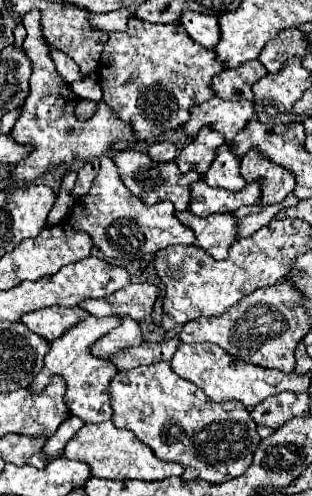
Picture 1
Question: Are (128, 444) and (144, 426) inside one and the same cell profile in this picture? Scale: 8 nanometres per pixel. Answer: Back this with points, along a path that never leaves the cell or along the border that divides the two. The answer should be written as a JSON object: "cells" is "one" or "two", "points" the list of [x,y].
{"cells":"two","points":[[112,420],[116,427],[133,431],[133,434],[142,443],[145,443],[154,451],[156,457],[164,461],[180,463],[182,466]]}

